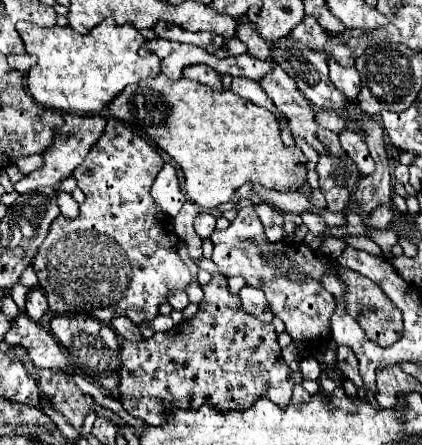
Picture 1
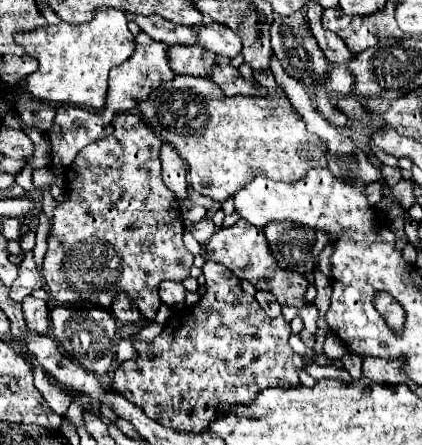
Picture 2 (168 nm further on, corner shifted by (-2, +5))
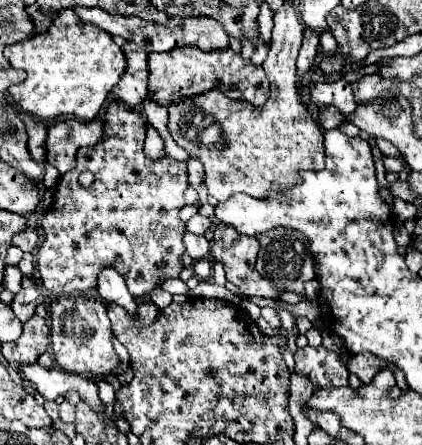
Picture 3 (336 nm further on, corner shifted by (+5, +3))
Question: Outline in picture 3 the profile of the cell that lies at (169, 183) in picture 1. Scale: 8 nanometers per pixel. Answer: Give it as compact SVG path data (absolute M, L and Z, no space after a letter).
M147 125L147 139L145 139L145 153L149 157L163 157L165 155L165 147L163 147L163 139L161 135L151 127Z

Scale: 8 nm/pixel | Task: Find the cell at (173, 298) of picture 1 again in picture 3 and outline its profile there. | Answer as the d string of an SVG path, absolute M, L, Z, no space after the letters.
M157 287L155 291L151 291L149 301L151 301L151 303L155 303L159 309L163 309L163 307L167 307L167 305L171 303L171 295L169 295L167 291L163 291L161 287Z

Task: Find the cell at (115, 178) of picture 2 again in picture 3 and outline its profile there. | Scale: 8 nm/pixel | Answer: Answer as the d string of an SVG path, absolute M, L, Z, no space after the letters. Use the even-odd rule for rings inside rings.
M109 105L103 117L103 139L97 145L79 149L75 169L61 175L59 183L63 183L63 189L69 189L69 193L65 193L67 201L63 209L53 209L45 213L41 223L45 239L37 251L37 269L45 289L51 295L71 297L81 293L95 293L97 275L105 267L113 267L123 275L127 289L135 299L143 299L165 279L179 277L183 269L179 257L181 253L185 253L185 223L181 221L179 211L185 207L183 193L189 187L187 163L179 163L171 157L149 159L143 153L143 141L143 117L135 109L125 109L123 105ZM81 171L91 171L95 175L95 183L89 189L81 187L77 181ZM159 261L167 261L167 267L163 271L157 271L155 267L155 263Z

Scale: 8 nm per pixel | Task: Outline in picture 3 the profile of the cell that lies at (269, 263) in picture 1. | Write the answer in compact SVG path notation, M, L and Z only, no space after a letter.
M225 223L217 225L211 255L225 265L227 281L247 297L277 297L277 289L255 271L257 249L259 243L255 237L241 235Z

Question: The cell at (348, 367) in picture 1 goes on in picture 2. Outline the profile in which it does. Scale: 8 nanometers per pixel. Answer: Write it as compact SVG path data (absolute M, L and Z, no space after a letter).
M328 333L328 335L326 335L326 341L324 341L324 353L326 353L330 359L342 359L344 353L346 353L346 347L344 347L344 343L340 341L340 337L336 337L334 333Z

